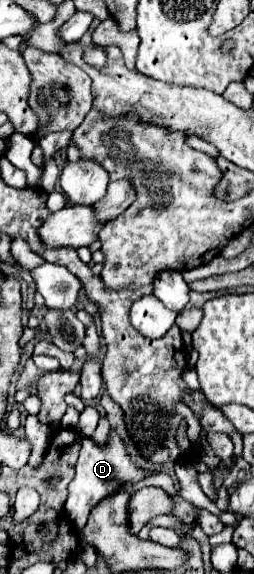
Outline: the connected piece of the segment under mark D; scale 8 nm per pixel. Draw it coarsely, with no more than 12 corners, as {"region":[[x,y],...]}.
{"region":[[111,433],[83,437],[65,513],[75,529],[91,509],[147,477]]}

